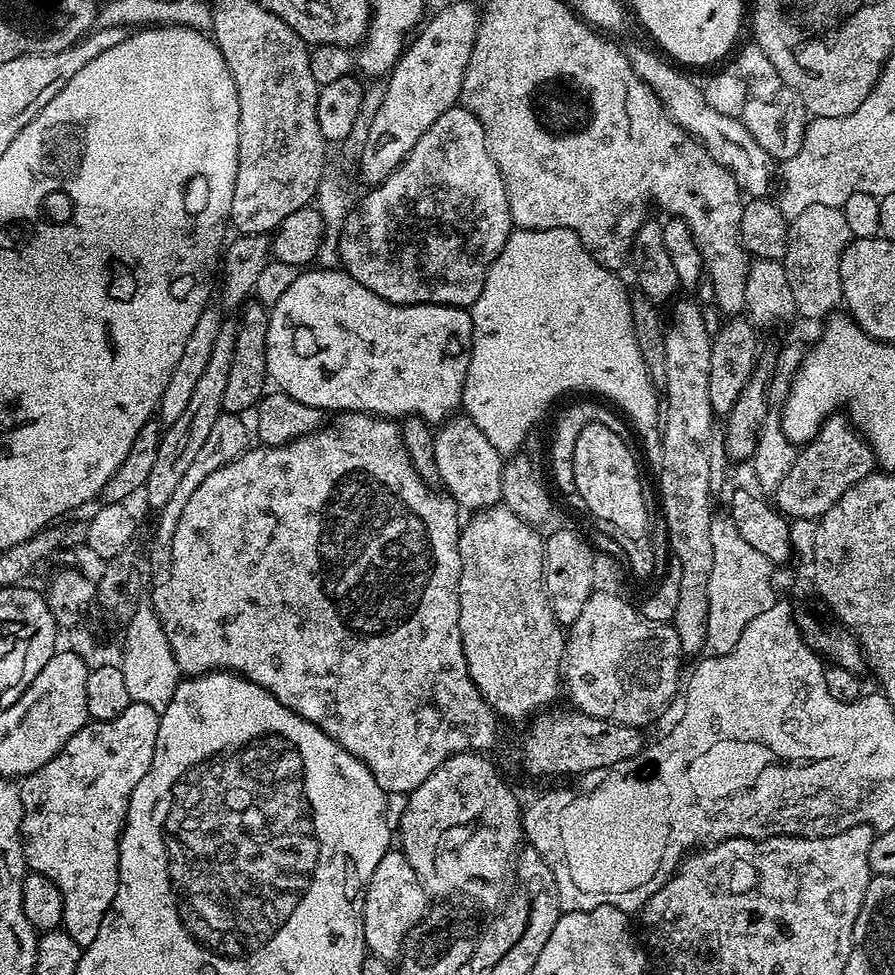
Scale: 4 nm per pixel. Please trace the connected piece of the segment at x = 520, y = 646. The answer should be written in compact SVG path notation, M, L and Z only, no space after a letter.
M503 506L481 508L469 516L472 517L469 520L467 517L460 529L459 591L460 637L468 673L501 721L527 721L562 696L566 632L554 618L544 589L544 540L532 533L535 532L533 525Z

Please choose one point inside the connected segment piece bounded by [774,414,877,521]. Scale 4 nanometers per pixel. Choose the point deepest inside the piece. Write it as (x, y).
(837, 457)

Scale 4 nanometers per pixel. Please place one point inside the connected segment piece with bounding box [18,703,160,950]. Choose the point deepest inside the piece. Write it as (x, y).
(74, 808)

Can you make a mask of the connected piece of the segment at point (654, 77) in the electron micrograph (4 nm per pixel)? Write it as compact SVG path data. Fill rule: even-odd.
M644 48L631 49L632 69L639 74L646 86L650 86L652 93L660 99L660 104L668 113L668 117L679 128L689 132L731 174L745 197L767 197L768 191L771 188L773 191L774 188L772 156L766 154L766 150L762 150L762 146L758 146L758 142L754 142L754 136L746 130L743 120L713 110L710 102L706 102L701 85L687 80L679 72L679 70L681 71L679 67L673 66L663 55L660 56L655 56L654 53L647 52ZM671 66L677 69L671 68Z

